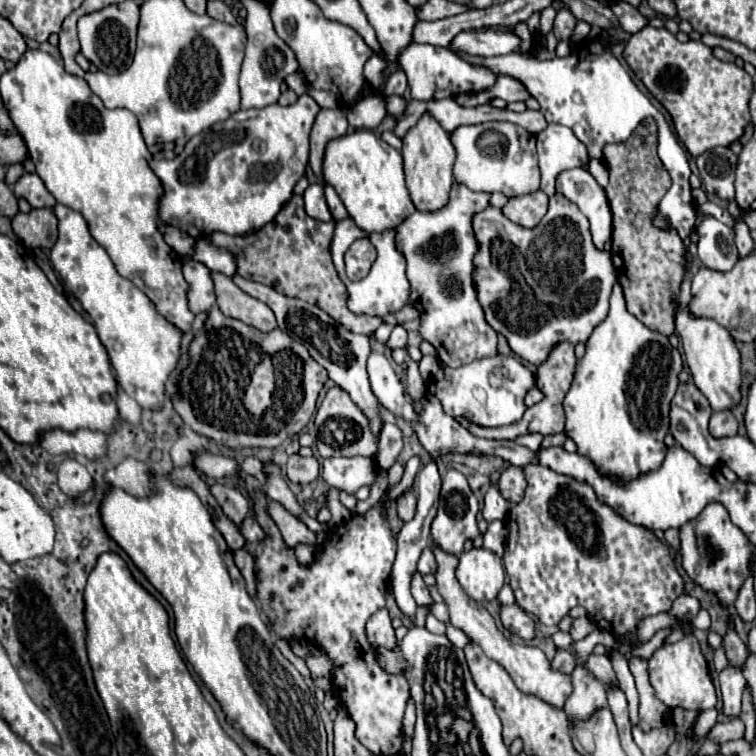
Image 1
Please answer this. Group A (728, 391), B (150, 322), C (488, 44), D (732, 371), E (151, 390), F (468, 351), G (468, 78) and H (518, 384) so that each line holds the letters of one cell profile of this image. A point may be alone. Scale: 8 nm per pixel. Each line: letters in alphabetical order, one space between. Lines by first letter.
A D
B E
C
F
G
H

